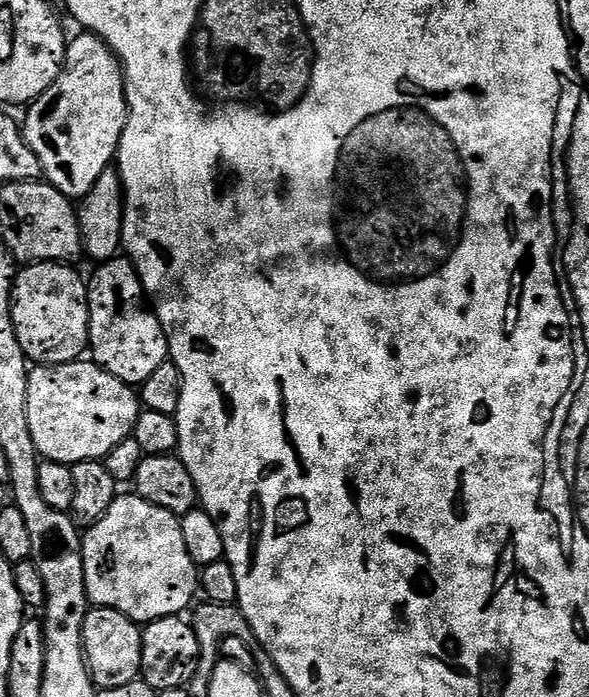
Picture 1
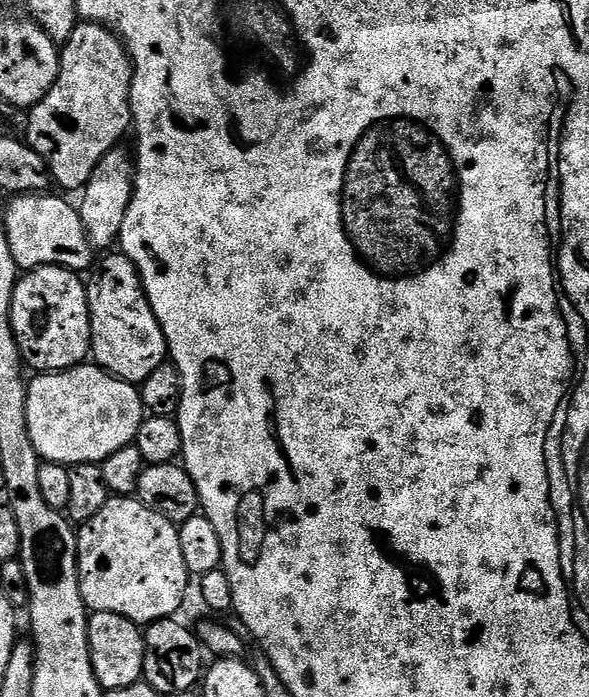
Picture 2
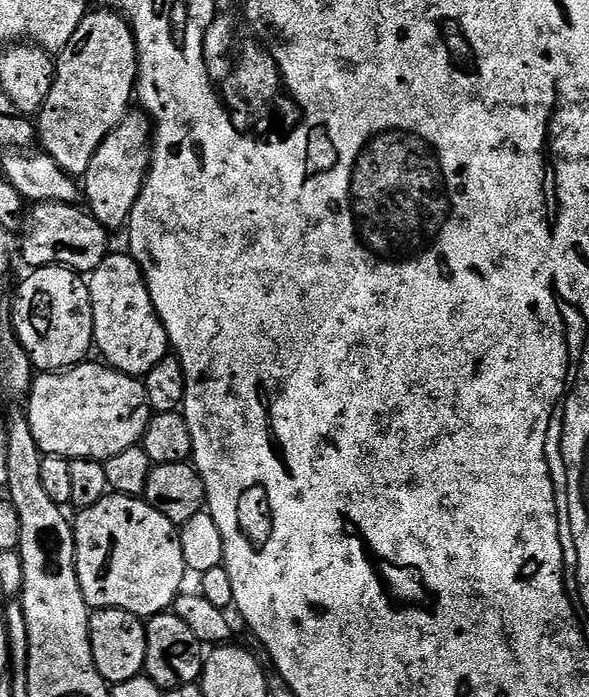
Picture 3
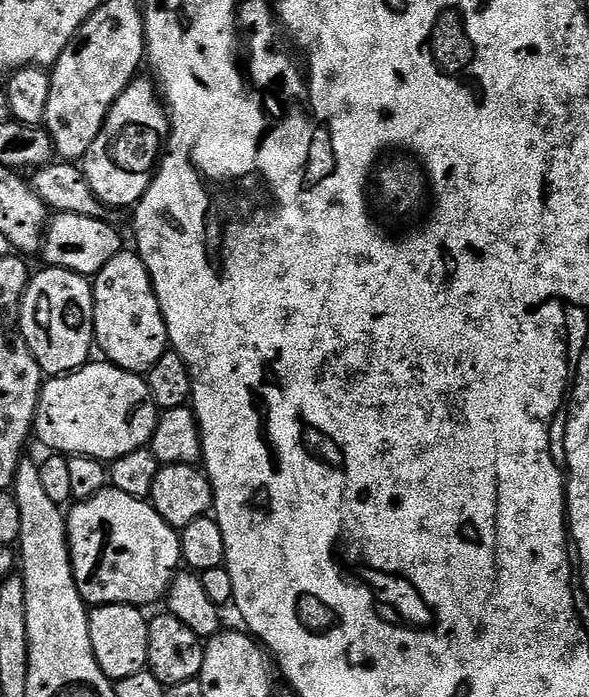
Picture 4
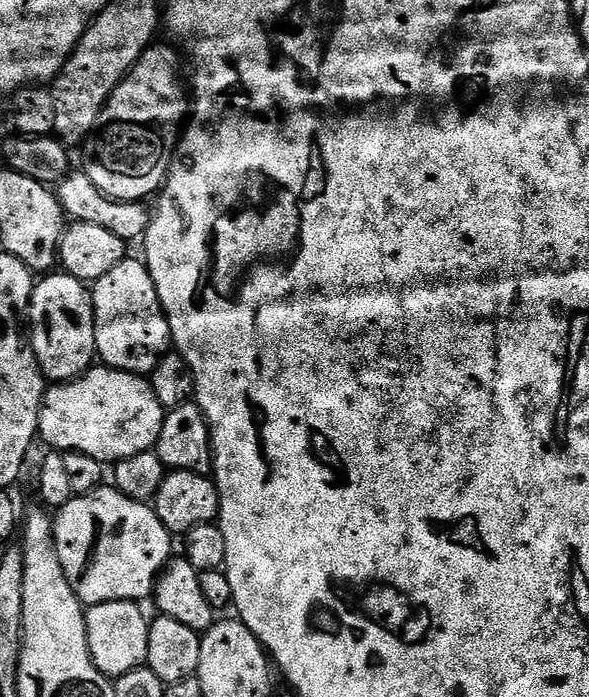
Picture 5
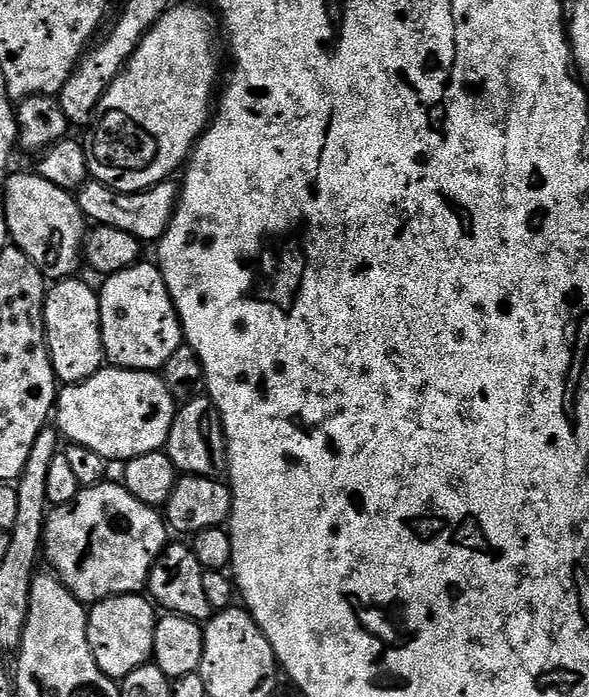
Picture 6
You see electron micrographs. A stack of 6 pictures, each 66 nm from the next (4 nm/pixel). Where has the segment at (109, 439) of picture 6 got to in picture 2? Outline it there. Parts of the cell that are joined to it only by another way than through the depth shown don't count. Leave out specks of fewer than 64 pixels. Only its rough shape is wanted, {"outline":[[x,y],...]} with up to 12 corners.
{"outline":[[92,362],[28,384],[41,461],[103,464],[136,443],[137,385]]}

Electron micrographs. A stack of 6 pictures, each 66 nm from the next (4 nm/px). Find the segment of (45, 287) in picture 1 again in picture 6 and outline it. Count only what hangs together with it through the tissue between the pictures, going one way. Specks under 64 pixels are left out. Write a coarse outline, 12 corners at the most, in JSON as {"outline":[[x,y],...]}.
{"outline":[[76,279],[44,297],[44,337],[61,385],[106,360],[97,289]]}

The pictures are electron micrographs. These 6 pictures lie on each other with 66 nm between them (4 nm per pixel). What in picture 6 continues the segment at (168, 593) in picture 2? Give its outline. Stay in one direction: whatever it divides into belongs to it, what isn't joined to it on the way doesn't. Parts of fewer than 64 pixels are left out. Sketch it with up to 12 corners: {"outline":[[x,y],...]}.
{"outline":[[123,483],[44,521],[42,556],[81,604],[147,585],[170,540]]}

